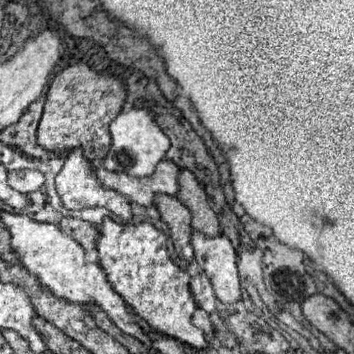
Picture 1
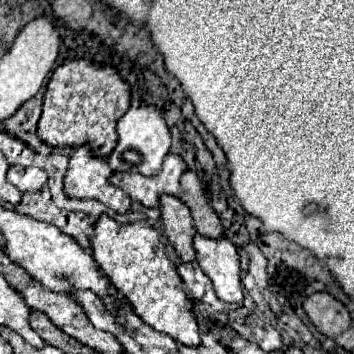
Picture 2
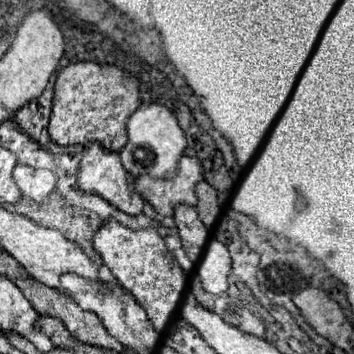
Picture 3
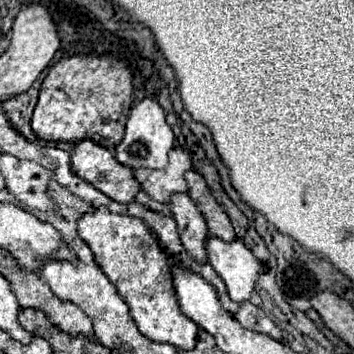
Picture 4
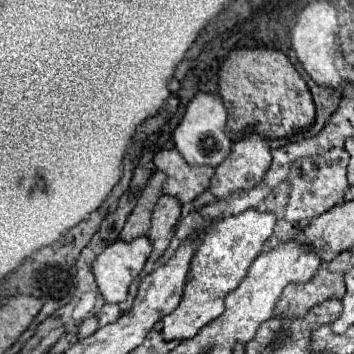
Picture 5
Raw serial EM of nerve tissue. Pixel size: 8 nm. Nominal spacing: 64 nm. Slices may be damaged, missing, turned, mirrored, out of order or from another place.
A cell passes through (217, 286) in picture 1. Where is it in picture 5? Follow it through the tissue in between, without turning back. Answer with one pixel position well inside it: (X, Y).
(120, 263)

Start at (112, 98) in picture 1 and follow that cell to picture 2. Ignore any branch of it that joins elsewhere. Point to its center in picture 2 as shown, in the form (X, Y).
(84, 102)

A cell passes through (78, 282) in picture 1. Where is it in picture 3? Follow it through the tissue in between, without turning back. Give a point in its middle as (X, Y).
(42, 253)

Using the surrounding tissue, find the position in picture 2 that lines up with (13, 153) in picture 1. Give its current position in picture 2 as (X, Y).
(13, 151)

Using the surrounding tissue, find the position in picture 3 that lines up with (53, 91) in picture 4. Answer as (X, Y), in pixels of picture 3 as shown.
(65, 93)

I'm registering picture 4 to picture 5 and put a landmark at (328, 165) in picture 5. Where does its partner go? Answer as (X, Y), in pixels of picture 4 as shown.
(18, 164)

